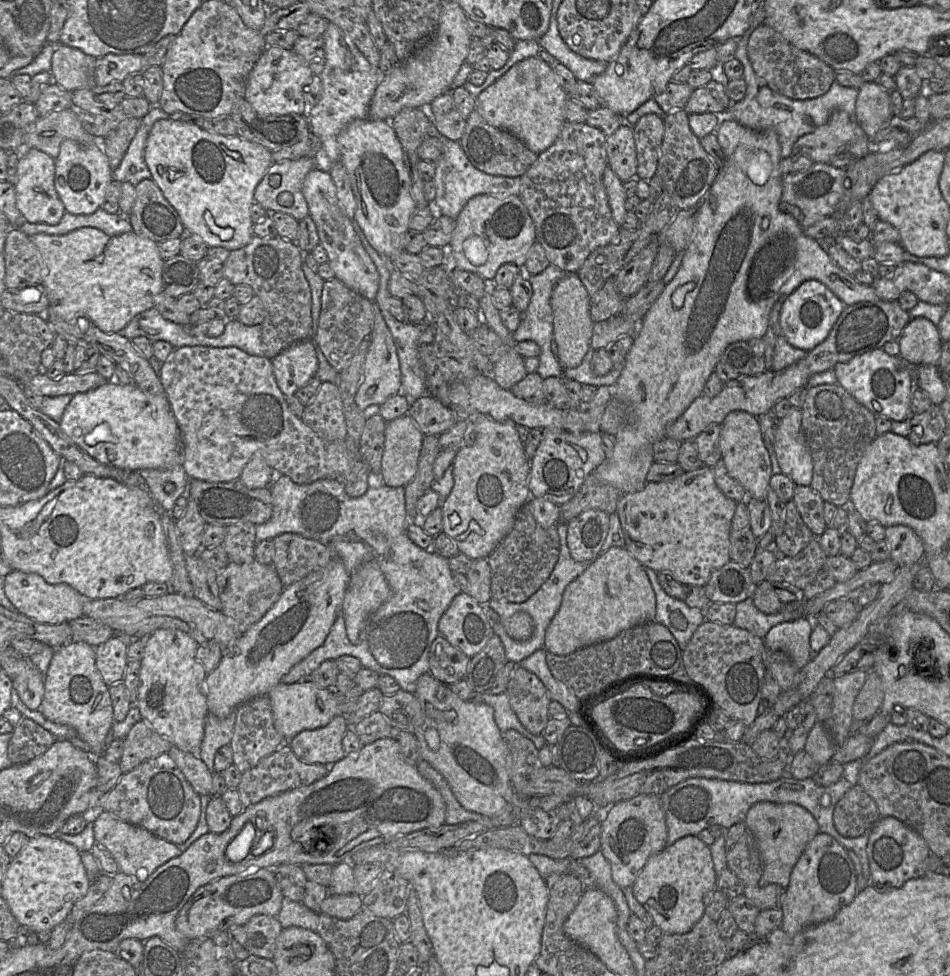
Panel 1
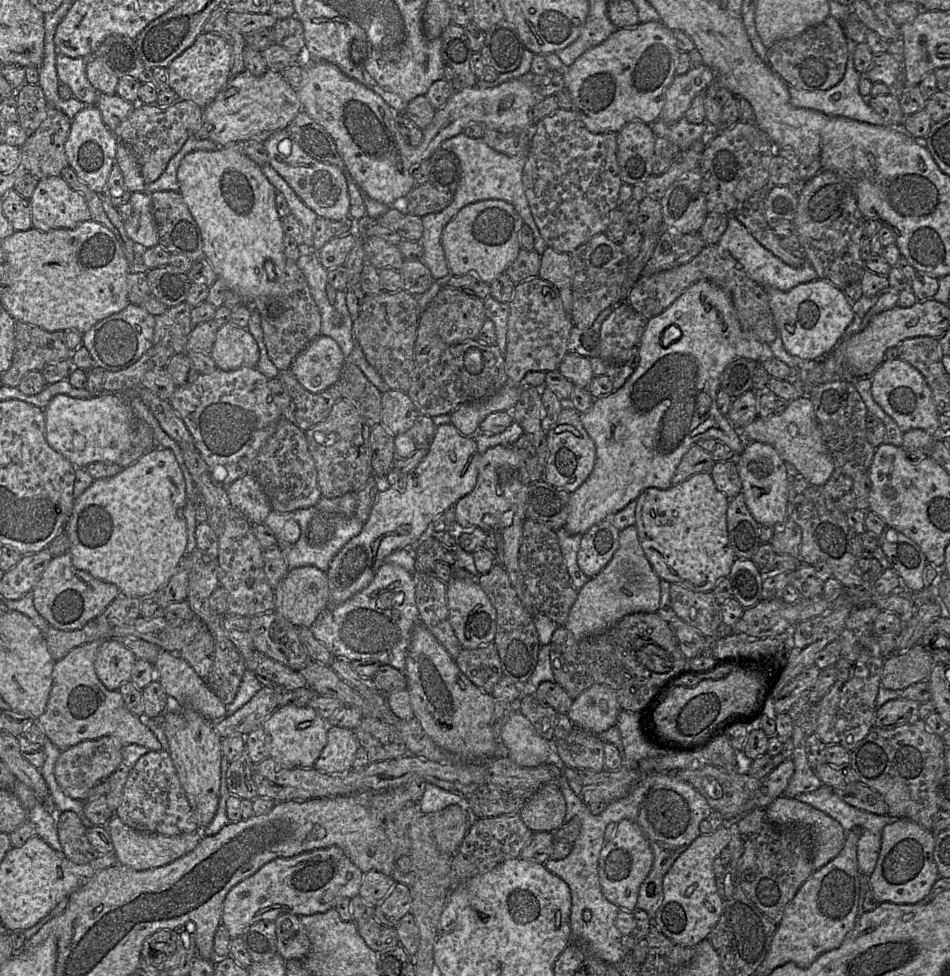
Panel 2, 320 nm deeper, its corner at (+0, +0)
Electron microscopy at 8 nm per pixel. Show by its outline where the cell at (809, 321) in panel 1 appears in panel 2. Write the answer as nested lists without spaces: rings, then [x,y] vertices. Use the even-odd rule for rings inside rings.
[[[818,278],[785,292],[771,287],[766,291],[784,348],[802,360],[814,360],[830,353],[853,321],[852,306],[846,295],[829,281]]]

